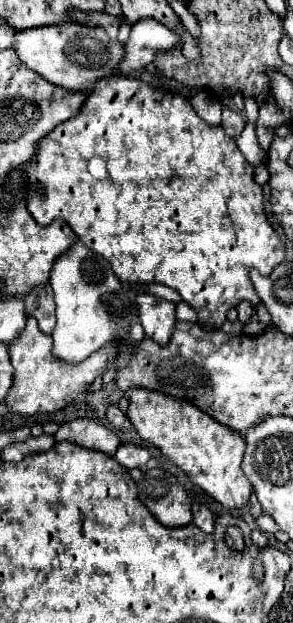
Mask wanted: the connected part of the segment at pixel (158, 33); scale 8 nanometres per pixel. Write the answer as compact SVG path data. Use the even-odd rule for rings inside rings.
M144 18L132 26L130 40L126 42L126 52L122 56L122 64L118 64L118 72L130 74L134 70L144 70L146 64L154 60L158 50L170 50L178 44L178 36L166 28L164 24Z

